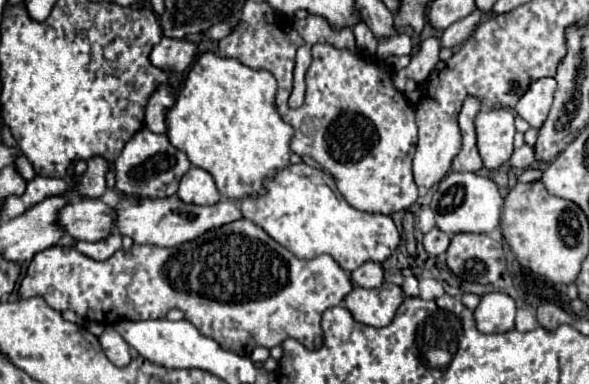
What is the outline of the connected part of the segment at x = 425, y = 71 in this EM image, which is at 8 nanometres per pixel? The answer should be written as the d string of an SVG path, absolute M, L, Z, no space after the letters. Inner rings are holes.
M430 36L420 42L420 52L412 58L412 62L401 70L394 70L392 81L394 87L403 92L406 80L416 80L418 84L424 82L430 74L430 70L438 62L438 52L440 52L440 36Z

